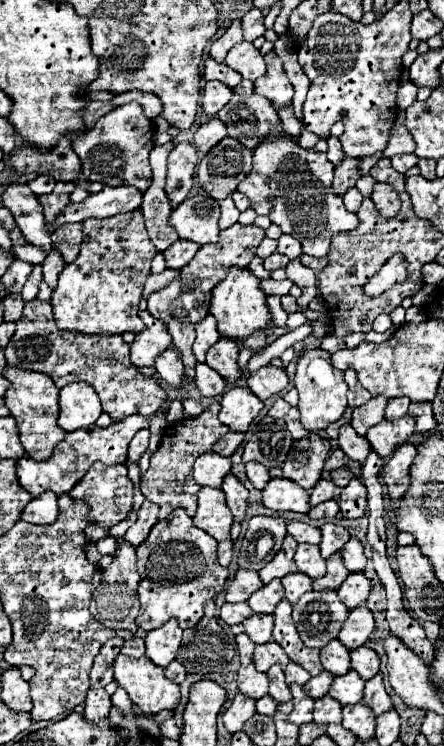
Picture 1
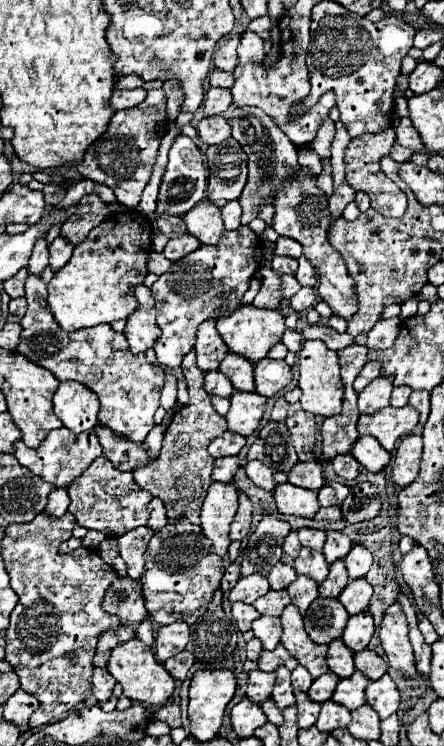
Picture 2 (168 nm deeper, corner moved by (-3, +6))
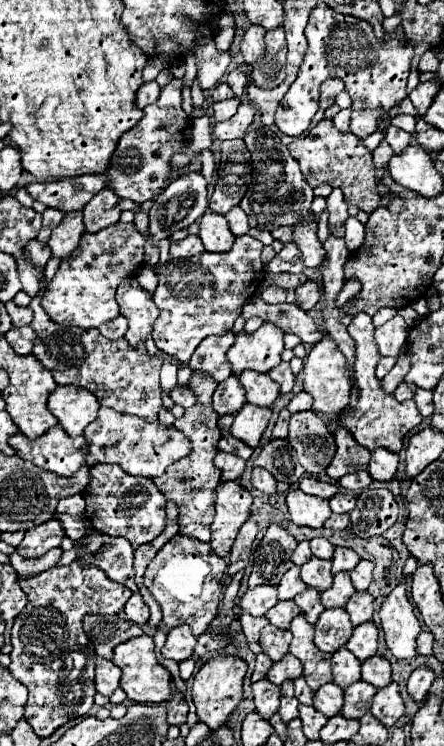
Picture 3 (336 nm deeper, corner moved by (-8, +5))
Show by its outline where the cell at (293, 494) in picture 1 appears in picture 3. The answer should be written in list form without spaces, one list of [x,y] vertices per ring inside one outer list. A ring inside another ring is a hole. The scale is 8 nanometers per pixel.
[[[290,489],[286,495],[286,503],[288,503],[290,519],[296,525],[316,529],[316,527],[322,527],[324,521],[332,515],[328,499],[306,495],[300,489]]]

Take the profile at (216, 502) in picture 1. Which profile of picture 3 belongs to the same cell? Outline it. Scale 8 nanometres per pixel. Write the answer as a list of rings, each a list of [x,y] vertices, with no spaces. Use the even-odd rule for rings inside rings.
[[[238,481],[220,483],[216,489],[216,517],[212,523],[210,547],[218,557],[226,557],[240,531],[250,517],[252,493]]]

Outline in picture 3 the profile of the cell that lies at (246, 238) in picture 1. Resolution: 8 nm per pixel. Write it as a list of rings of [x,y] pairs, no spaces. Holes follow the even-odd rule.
[[[250,235],[236,237],[234,247],[228,253],[204,253],[190,259],[168,259],[164,265],[156,265],[158,289],[152,299],[160,309],[160,317],[154,323],[152,339],[170,357],[180,363],[188,363],[194,349],[202,339],[210,335],[224,335],[238,319],[242,305],[256,293],[262,279],[264,265],[260,261],[262,243]]]

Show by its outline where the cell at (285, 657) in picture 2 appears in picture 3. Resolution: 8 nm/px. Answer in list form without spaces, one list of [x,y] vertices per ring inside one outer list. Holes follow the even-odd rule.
[[[286,653],[282,661],[274,663],[274,667],[268,671],[266,679],[268,679],[270,683],[274,683],[274,685],[282,685],[286,679],[292,679],[292,681],[294,681],[294,679],[298,679],[300,675],[302,675],[302,663],[300,663],[294,655]]]

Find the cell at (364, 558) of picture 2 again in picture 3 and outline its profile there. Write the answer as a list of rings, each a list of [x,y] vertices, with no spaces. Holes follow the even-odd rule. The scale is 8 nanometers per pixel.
[[[364,559],[352,569],[350,577],[352,577],[352,583],[354,583],[356,591],[366,591],[368,589],[368,585],[372,581],[372,569],[374,569],[374,565],[370,561],[364,561]]]

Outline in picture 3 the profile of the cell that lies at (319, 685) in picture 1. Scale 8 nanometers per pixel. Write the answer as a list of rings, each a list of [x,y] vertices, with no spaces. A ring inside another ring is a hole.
[[[326,683],[322,685],[316,693],[314,693],[314,707],[326,715],[326,717],[334,717],[340,713],[342,709],[342,689],[334,683]]]

